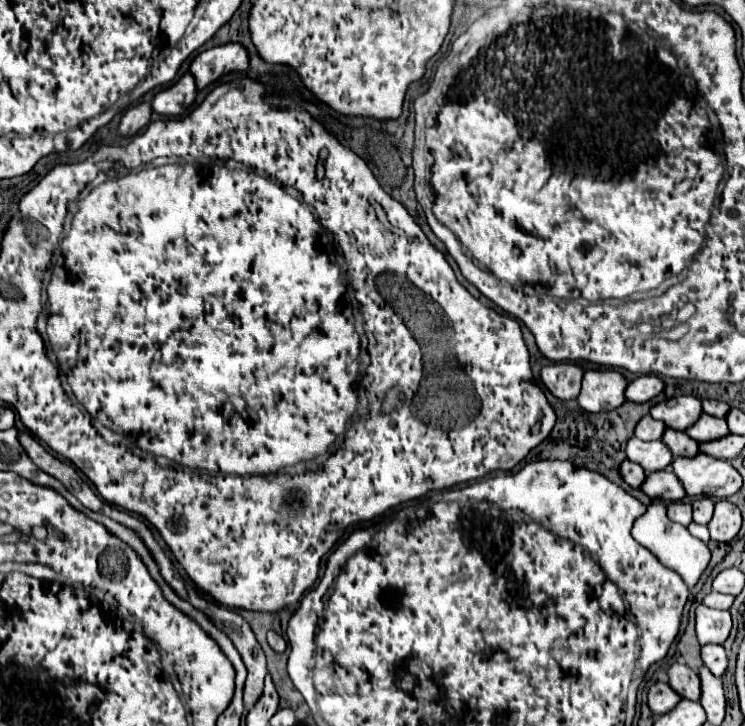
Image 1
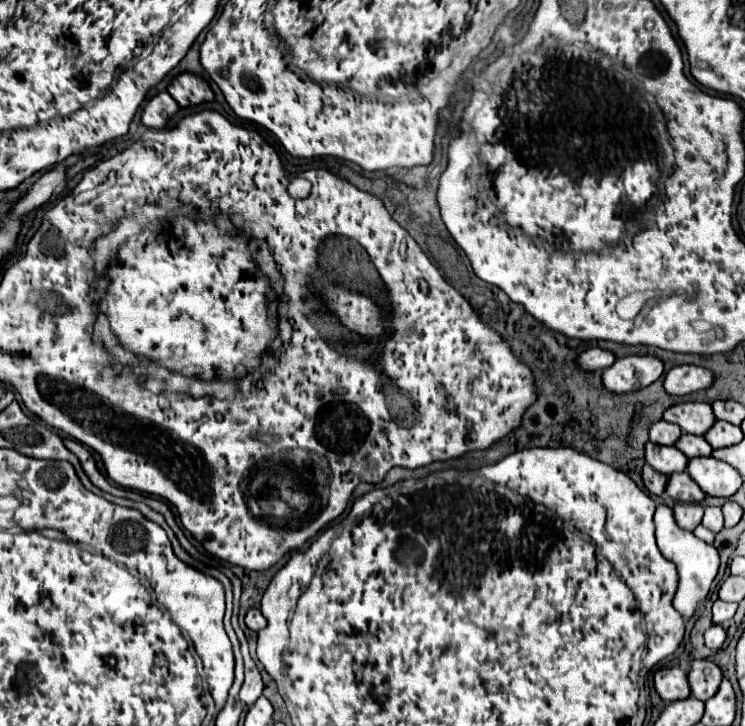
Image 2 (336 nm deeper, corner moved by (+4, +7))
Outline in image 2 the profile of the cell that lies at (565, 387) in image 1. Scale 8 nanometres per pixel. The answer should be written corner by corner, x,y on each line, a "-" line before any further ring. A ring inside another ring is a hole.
593,347
587,348
585,353
579,355
579,367
583,367
585,371
593,371
593,369
607,369
615,363
616,357
608,350

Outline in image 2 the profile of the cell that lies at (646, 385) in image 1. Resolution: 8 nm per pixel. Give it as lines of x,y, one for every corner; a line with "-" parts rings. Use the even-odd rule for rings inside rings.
679,365
665,375
665,391
669,395
689,395
713,385
713,371
697,365

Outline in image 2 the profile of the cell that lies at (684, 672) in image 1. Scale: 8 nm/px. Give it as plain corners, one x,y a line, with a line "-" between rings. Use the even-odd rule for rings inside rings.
693,661
691,671
689,671
689,685
691,685
691,695
697,697
699,701
711,699
723,679
723,671
713,663
713,661

